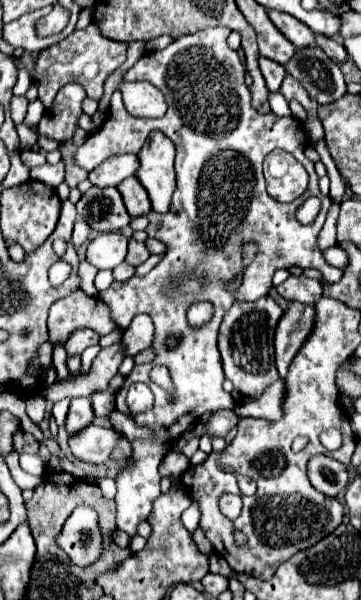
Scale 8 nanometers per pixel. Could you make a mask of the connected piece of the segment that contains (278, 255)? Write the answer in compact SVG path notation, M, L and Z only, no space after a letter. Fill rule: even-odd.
M206 28L206 30L198 30L194 34L186 34L186 36L180 36L180 38L172 40L164 50L146 52L124 74L124 80L128 80L128 82L150 80L156 88L160 88L160 92L164 92L164 98L166 98L166 104L168 104L168 112L162 118L152 118L152 120L134 118L134 116L130 116L126 112L126 108L122 104L122 96L116 90L112 94L110 110L108 110L108 116L106 116L102 128L98 132L90 134L88 140L82 146L78 146L76 152L74 152L74 164L78 164L80 168L90 172L102 160L106 160L108 156L126 154L126 152L137 155L140 152L140 148L144 146L146 138L148 138L148 132L152 132L152 130L164 132L174 142L174 146L176 146L176 182L178 182L178 188L176 188L176 192L172 196L172 206L170 206L170 210L166 214L156 214L154 210L150 210L148 212L150 224L146 228L148 236L158 238L158 240L162 240L166 244L164 258L146 276L132 276L130 280L124 280L124 282L112 282L112 286L108 290L98 294L98 298L106 306L110 306L110 316L112 316L114 324L120 330L128 330L132 320L138 314L148 314L152 318L152 322L154 322L152 350L156 352L156 358L152 362L148 362L148 364L134 366L130 376L126 376L122 388L116 392L116 408L122 414L130 416L130 410L128 410L128 404L126 404L124 396L126 396L128 388L132 386L132 382L144 382L144 384L152 386L148 374L150 374L152 366L156 366L156 364L168 366L172 382L174 382L174 386L178 386L176 404L168 404L166 398L164 398L164 392L158 392L158 388L154 388L156 390L154 392L154 408L148 410L142 416L134 416L134 422L138 426L150 428L154 432L154 436L152 438L136 438L136 440L132 440L130 442L130 446L132 446L132 458L130 458L132 464L128 468L120 468L120 472L116 474L116 486L118 486L118 492L116 492L116 508L118 508L116 524L128 536L136 534L136 526L148 518L148 514L152 510L152 502L160 496L158 466L160 466L162 458L166 456L170 444L176 438L180 438L180 434L162 434L162 432L168 430L172 424L176 424L180 420L182 420L182 430L186 430L192 424L196 424L204 412L216 412L216 410L222 410L222 408L234 408L234 398L228 392L224 392L224 388L222 388L222 382L226 378L224 378L222 360L220 360L220 352L218 352L218 328L220 328L220 322L222 322L222 316L226 314L226 310L234 302L258 300L264 294L268 294L270 292L272 276L280 268L286 268L286 270L290 270L294 266L298 266L298 268L316 268L316 270L322 272L322 276L328 282L336 282L340 278L340 272L326 264L326 260L322 258L322 252L318 248L318 232L324 226L326 214L328 214L328 210L332 206L332 200L320 192L318 176L314 172L314 164L304 156L304 148L308 144L308 136L306 136L300 120L296 120L296 118L280 118L280 116L276 116L272 112L270 114L258 114L250 106L250 90L244 84L246 70L244 70L238 54L232 48L228 48L228 44L226 44L226 36L228 34L230 34L228 28ZM276 148L290 152L306 168L306 172L310 176L306 192L300 198L296 198L294 202L288 202L288 204L270 198L270 194L266 192L266 180L264 180L264 174L262 174L262 162L264 162L266 154L270 154ZM310 196L318 196L322 200L322 208L320 208L316 220L312 224L304 226L304 224L300 224L296 220L296 210ZM246 242L260 242L260 254L252 260L250 266L244 266L244 262L242 262L242 246ZM186 268L196 268L200 276L196 272L192 272L188 276L178 278ZM238 274L242 274L242 284L238 286L236 294L228 294L226 284L230 280L234 280ZM200 300L208 300L212 304L212 308L214 308L214 314L212 314L210 322L206 322L204 326L192 328L188 324L188 318L186 318L186 312L188 312L186 308L190 304L194 304L194 302L200 302ZM170 334L182 338L182 342L174 350L168 350L164 346L164 342L166 342L166 338Z

